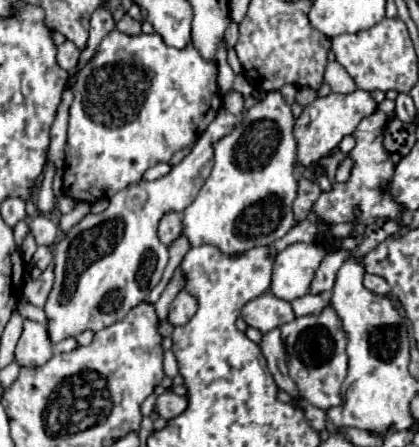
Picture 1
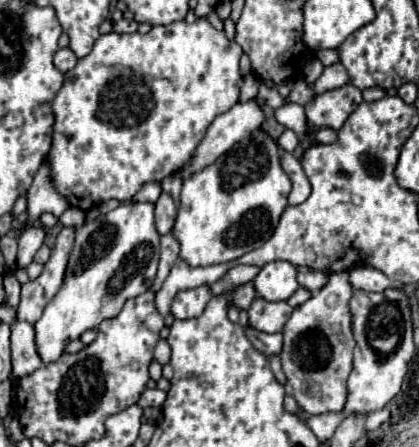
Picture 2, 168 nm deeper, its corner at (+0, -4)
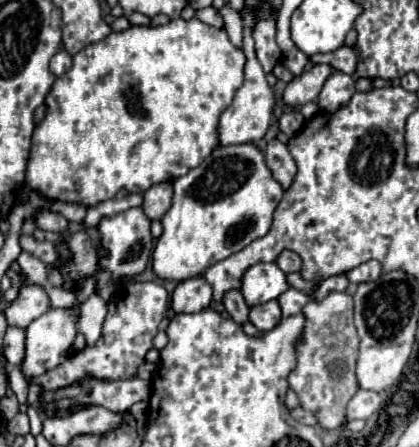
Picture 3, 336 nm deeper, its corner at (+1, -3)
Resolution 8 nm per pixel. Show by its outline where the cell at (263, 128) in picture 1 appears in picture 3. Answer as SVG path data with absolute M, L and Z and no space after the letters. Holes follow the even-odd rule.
M253 143L217 147L199 167L175 179L173 187L175 187L173 205L161 221L163 235L155 243L151 263L153 263L153 271L157 273L157 277L175 279L175 281L197 277L213 263L223 261L229 255L245 249L249 243L265 237L271 227L273 211L283 197L283 187L271 175L265 163L265 153Z

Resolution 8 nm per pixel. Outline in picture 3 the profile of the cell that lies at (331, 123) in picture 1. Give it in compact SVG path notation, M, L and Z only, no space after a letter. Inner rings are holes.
M337 71L325 81L325 85L323 85L321 93L319 93L317 105L319 105L319 109L323 109L327 113L335 113L343 105L347 105L353 95L355 95L353 77Z

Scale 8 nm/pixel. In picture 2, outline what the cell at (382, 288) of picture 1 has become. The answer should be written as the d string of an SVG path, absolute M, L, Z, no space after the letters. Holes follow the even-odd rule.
M370 266L352 268L352 270L348 270L348 276L350 276L352 288L356 288L356 290L384 292L390 286L390 280L386 278L386 274L382 274L376 268L370 268Z

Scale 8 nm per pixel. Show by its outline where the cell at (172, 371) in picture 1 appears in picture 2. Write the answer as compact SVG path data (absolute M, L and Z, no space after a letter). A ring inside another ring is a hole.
M158 340L156 348L154 348L154 358L160 362L160 364L166 364L170 360L170 346L166 344L166 340Z

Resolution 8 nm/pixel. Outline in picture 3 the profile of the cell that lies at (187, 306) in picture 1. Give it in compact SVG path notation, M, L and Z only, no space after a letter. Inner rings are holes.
M193 277L181 281L181 285L175 287L171 297L171 307L175 313L199 313L211 305L213 289L203 277Z

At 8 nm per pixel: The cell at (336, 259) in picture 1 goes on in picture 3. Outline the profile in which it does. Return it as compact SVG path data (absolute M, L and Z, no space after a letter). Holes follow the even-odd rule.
M283 251L283 253L279 255L279 259L277 259L277 265L279 265L281 271L285 271L285 273L299 273L301 267L303 267L303 261L301 261L301 257L299 257L297 253L293 253L293 251Z

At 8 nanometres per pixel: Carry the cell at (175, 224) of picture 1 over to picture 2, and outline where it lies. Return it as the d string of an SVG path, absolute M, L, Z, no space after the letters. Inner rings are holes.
M162 192L160 198L154 202L154 224L158 234L172 232L174 220L176 220L176 204L170 194Z

